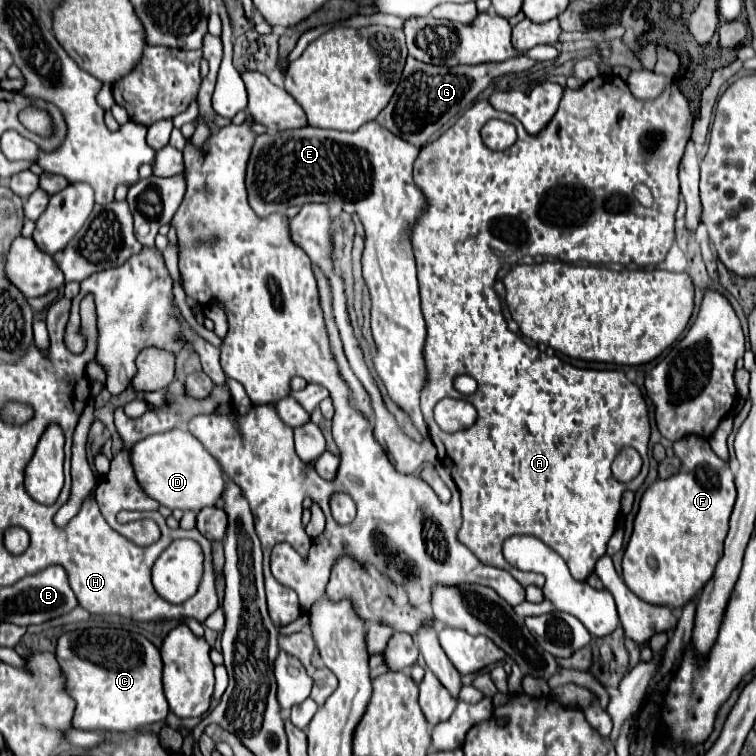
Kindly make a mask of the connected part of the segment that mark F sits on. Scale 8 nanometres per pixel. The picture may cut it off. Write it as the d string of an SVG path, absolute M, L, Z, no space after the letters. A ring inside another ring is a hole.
M686 435L674 443L674 451L682 459L680 473L658 479L644 491L622 569L626 585L642 601L682 609L714 575L728 533L736 487L728 463L716 457L704 437Z

